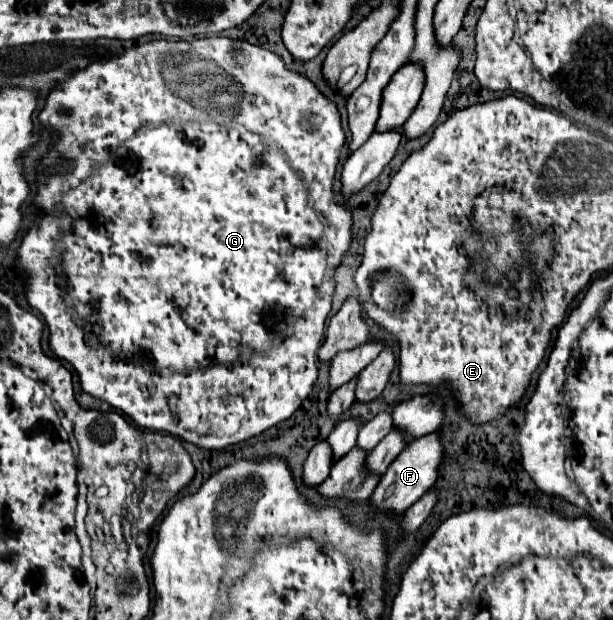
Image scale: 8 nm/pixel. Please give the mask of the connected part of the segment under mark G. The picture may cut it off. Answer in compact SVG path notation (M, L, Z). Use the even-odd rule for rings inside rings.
M224 36L192 38L188 42L158 38L128 48L108 60L96 60L94 64L88 64L84 70L72 70L64 82L54 84L54 88L46 96L46 104L38 120L50 132L58 132L54 142L48 146L48 152L44 154L40 166L42 168L62 166L66 162L66 172L58 172L52 176L44 174L44 170L38 172L36 176L38 192L34 198L36 218L28 226L20 248L16 250L16 268L20 270L18 276L24 284L24 296L28 304L34 310L38 310L46 320L50 350L76 370L82 390L122 410L140 428L168 432L208 450L224 450L226 446L258 436L264 430L272 428L274 424L290 418L306 400L306 396L312 392L312 386L318 380L318 350L324 340L324 322L330 312L330 300L326 296L320 298L320 286L326 276L326 244L328 244L330 284L334 284L334 272L352 244L352 220L354 220L352 208L334 190L338 158L346 142L346 134L342 130L342 120L336 104L330 98L326 98L310 78L306 78L300 72L288 70L278 54L262 46L250 44L246 40L234 40ZM58 212L62 216L68 216L70 220L70 232L60 236L59 233L64 232L59 229L60 224L56 217Z

